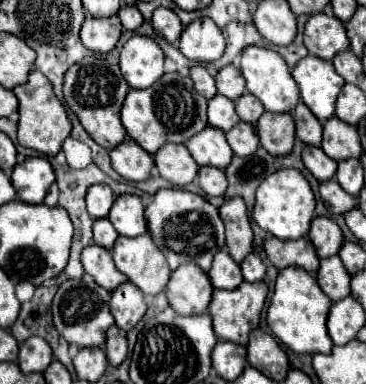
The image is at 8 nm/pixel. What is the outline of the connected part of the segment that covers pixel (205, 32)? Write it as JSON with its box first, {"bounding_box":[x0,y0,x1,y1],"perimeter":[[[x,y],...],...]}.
{"bounding_box":[180,17,226,63],"perimeter":[[[200,17],[192,21],[180,37],[180,51],[192,61],[210,63],[222,57],[226,47],[224,35],[216,23],[208,17]]]}

